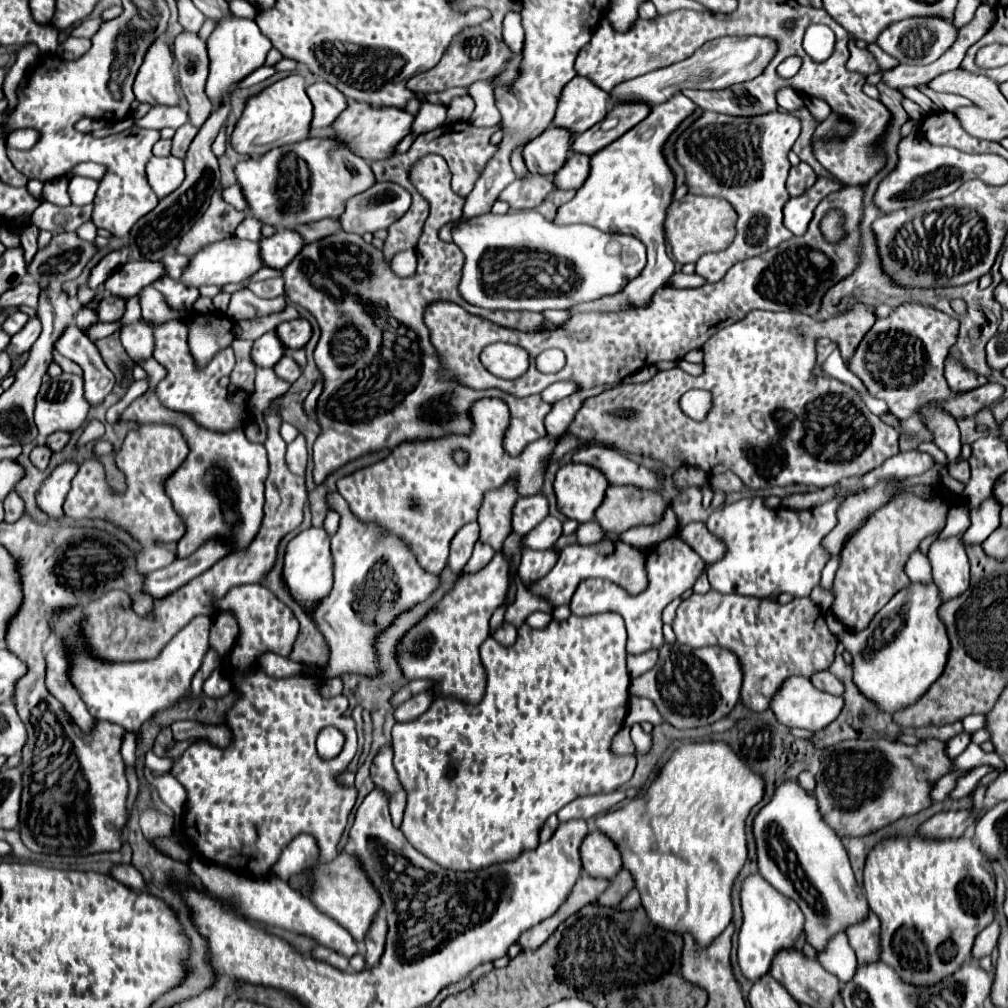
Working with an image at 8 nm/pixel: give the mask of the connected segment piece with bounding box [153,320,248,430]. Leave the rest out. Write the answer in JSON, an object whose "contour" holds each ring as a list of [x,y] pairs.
{"contour":[[[168,320],[168,322],[158,324],[154,328],[153,358],[168,370],[166,378],[158,384],[160,402],[164,400],[164,406],[196,416],[196,422],[200,422],[202,426],[208,426],[212,430],[232,430],[232,428],[244,424],[248,418],[246,408],[238,408],[238,406],[228,404],[226,402],[228,388],[224,388],[220,384],[222,378],[228,376],[234,368],[232,348],[216,354],[216,358],[212,358],[212,362],[204,370],[196,370],[190,350],[188,350],[188,344],[186,344],[188,328],[180,320]]]}

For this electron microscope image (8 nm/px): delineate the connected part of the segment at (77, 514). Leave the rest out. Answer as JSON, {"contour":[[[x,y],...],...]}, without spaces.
{"contour":[[[142,424],[136,432],[128,432],[120,452],[116,454],[116,464],[126,474],[128,490],[122,496],[114,496],[104,480],[104,468],[98,460],[86,460],[78,474],[72,480],[72,488],[64,502],[64,514],[72,518],[108,518],[120,526],[124,526],[134,538],[138,538],[144,546],[144,552],[138,558],[140,572],[148,574],[152,570],[164,568],[172,562],[172,552],[156,546],[158,542],[178,542],[184,534],[184,524],[172,508],[170,498],[164,494],[162,480],[174,472],[188,454],[186,440],[182,434],[164,424]]]}

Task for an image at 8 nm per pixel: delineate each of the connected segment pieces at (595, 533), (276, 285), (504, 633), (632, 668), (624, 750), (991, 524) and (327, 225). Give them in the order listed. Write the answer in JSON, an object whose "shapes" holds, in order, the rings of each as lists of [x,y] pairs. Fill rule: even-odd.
{"shapes":[[[[590,520],[590,522],[584,522],[584,524],[578,526],[576,536],[578,536],[578,542],[580,544],[592,544],[592,542],[602,540],[606,534],[600,532],[600,526],[594,520]]],[[[278,276],[278,278],[270,278],[262,282],[250,282],[248,288],[262,298],[274,298],[274,296],[284,294],[284,280]]],[[[504,622],[504,624],[496,630],[494,638],[496,638],[496,640],[500,640],[502,644],[514,644],[514,642],[516,642],[516,628],[514,628],[512,624]]],[[[648,650],[644,654],[638,654],[638,656],[630,656],[628,654],[628,672],[632,678],[638,678],[642,676],[644,672],[648,672],[658,660],[658,650]]],[[[624,725],[612,740],[612,748],[616,754],[634,754],[634,744],[630,737],[630,727]]],[[[994,498],[984,500],[978,508],[970,508],[970,526],[960,536],[964,546],[982,544],[1000,524],[1000,506]]],[[[324,218],[324,220],[318,220],[318,222],[310,222],[310,224],[304,224],[304,226],[294,226],[292,228],[294,232],[298,232],[304,242],[316,242],[328,234],[334,234],[340,230],[340,224],[332,218]]]]}

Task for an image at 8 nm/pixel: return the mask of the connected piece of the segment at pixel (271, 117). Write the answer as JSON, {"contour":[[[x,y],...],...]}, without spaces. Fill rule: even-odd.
{"contour":[[[292,74],[264,88],[260,94],[248,98],[242,116],[234,126],[230,142],[232,142],[232,148],[240,154],[262,156],[276,146],[304,140],[308,136],[310,120],[312,120],[312,102],[306,94],[306,82],[302,76]]]}

